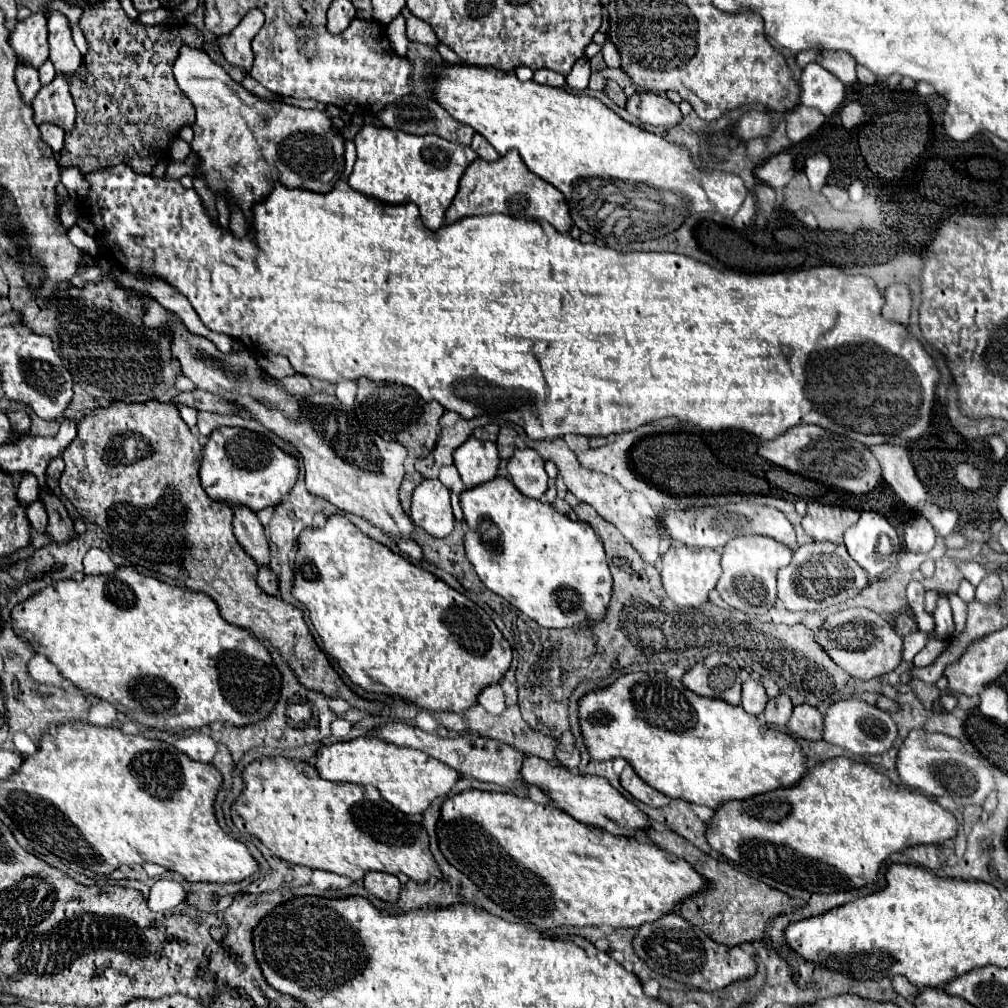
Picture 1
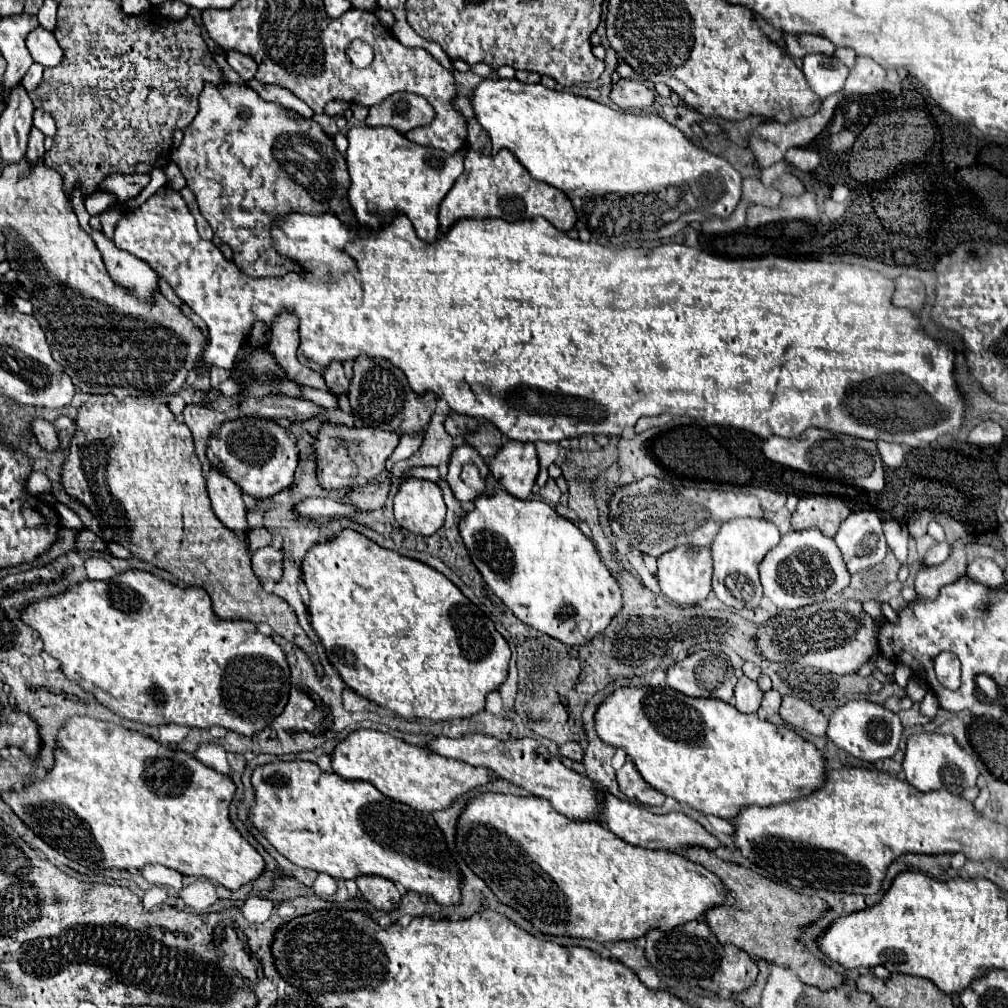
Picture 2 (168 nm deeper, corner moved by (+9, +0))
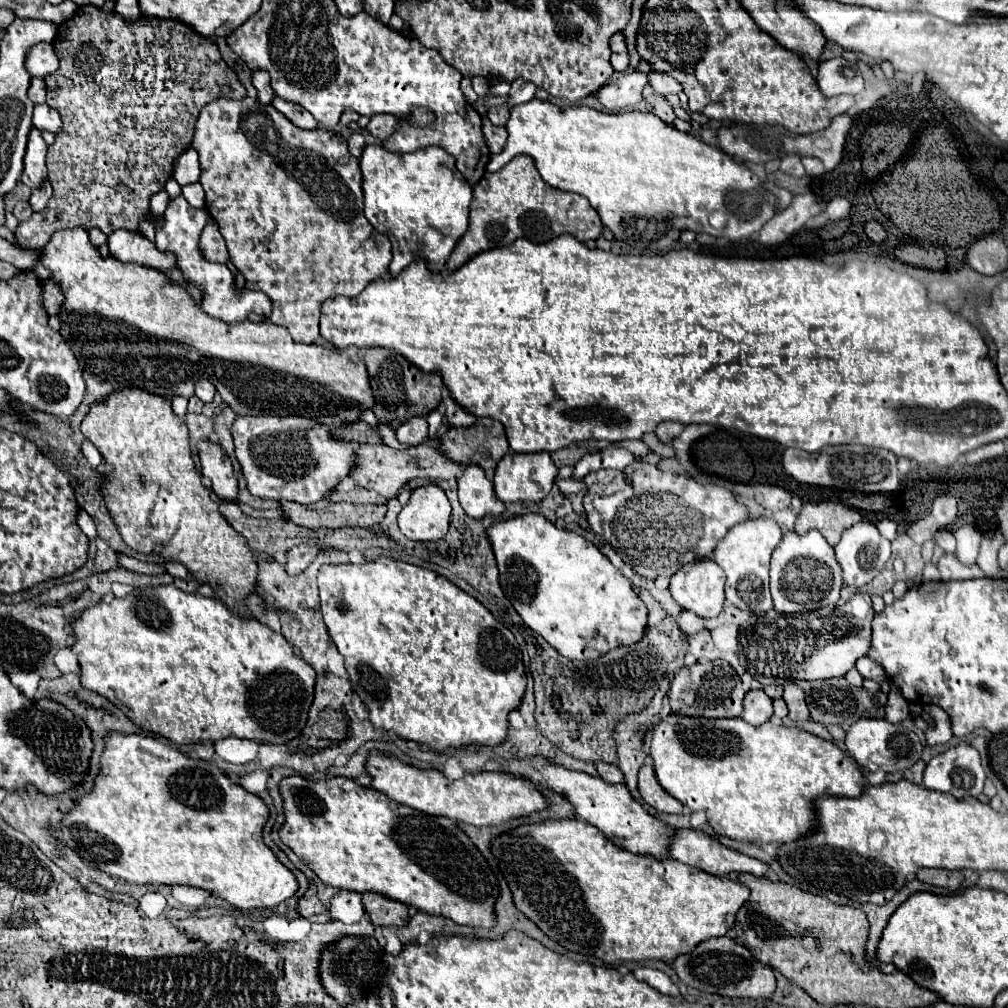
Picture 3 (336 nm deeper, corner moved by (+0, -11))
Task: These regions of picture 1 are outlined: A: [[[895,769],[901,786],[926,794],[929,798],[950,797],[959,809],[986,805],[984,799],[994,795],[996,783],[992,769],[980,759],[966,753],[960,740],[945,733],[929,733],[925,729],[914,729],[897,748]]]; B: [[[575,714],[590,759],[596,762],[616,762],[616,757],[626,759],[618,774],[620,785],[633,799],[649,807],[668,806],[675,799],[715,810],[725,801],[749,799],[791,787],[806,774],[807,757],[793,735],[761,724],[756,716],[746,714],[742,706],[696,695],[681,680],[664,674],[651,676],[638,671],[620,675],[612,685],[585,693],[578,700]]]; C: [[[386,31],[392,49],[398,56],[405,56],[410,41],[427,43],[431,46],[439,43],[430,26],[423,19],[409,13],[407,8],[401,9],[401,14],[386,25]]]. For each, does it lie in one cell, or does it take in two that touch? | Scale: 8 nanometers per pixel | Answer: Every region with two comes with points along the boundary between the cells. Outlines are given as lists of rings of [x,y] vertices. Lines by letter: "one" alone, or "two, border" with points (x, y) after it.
A: one
B: two, border (624, 763), (628, 763), (647, 784), (663, 792), (671, 799)
C: two, border (400, 14), (405, 18), (405, 36), (409, 41)

